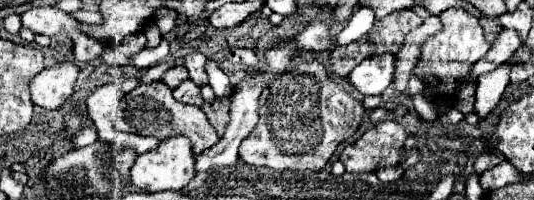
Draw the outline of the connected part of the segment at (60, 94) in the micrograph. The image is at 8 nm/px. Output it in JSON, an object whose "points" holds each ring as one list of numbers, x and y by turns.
{"points":[[63,60,49,68,43,68,33,76,31,100,45,110,59,108,73,94,79,72,79,66,71,60]]}

